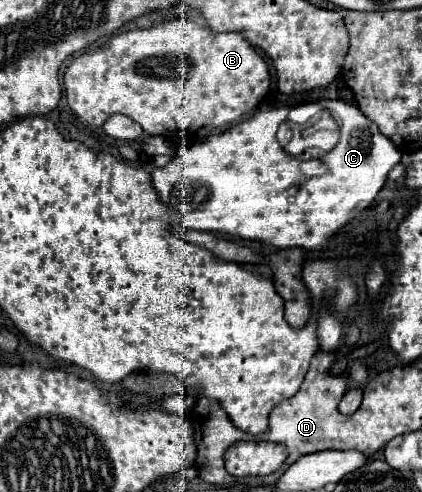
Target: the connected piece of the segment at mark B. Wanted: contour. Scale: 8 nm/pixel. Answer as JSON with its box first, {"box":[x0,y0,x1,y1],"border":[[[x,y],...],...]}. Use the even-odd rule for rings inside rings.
{"box":[64,20,271,143],"border":[[[170,20],[152,28],[128,30],[110,38],[108,44],[76,56],[64,72],[68,106],[88,124],[102,126],[112,114],[126,114],[149,135],[186,132],[188,143],[206,139],[213,129],[227,128],[254,112],[270,92],[271,76],[266,62],[238,32],[216,34],[190,20]]]}

